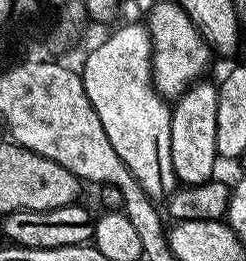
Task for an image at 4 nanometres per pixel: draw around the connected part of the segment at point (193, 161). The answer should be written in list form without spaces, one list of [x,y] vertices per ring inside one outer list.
[[[195,81],[173,100],[172,121],[172,169],[179,184],[198,185],[215,178],[214,166],[220,163],[216,147],[217,86],[212,82]]]

